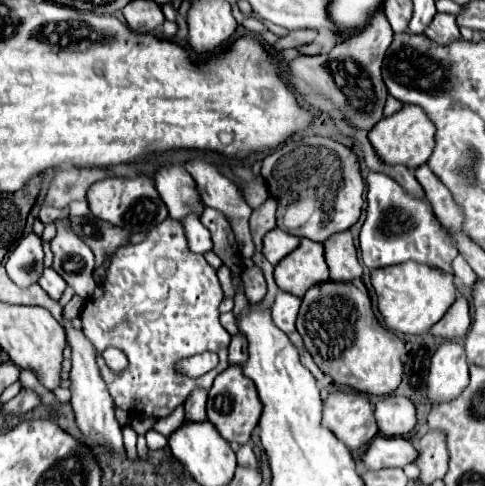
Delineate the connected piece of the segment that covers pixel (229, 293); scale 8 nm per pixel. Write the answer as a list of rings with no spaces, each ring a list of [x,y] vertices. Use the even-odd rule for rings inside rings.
[[[222,266],[222,268],[220,268],[220,270],[218,270],[218,278],[220,278],[220,284],[222,286],[224,295],[226,297],[233,298],[235,295],[235,290],[234,290],[232,282],[231,282],[230,269],[226,268],[226,266]]]

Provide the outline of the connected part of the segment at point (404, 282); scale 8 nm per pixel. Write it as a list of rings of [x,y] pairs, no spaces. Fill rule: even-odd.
[[[406,262],[400,266],[386,266],[384,270],[372,270],[372,286],[378,296],[378,310],[384,316],[384,322],[390,330],[404,332],[404,334],[424,334],[428,332],[454,304],[456,300],[456,286],[454,276],[444,274],[440,270],[432,270],[430,266],[420,266],[418,262]]]

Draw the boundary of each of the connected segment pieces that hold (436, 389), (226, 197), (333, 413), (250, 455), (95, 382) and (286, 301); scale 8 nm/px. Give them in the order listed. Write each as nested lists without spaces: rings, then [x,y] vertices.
[[[444,342],[438,346],[430,362],[426,398],[432,404],[454,400],[468,386],[468,360],[464,346]]]
[[[202,160],[186,164],[186,170],[196,180],[196,186],[204,204],[220,210],[228,218],[242,256],[252,258],[254,242],[248,230],[248,218],[252,214],[252,208],[246,204],[238,186],[230,178],[220,174],[212,164]]]
[[[332,392],[324,400],[322,426],[332,430],[340,442],[350,450],[368,446],[378,434],[374,420],[374,406],[366,394],[360,392]]]
[[[250,441],[244,446],[240,446],[240,450],[236,452],[238,454],[238,462],[242,466],[250,466],[250,468],[258,468],[258,462],[256,462],[256,456],[254,456],[253,443]]]
[[[62,318],[62,326],[66,328],[66,336],[68,336],[68,344],[72,348],[72,370],[70,370],[70,392],[72,392],[72,408],[76,414],[76,424],[82,430],[82,434],[90,440],[96,440],[98,444],[104,442],[108,448],[112,448],[118,454],[124,454],[124,444],[122,444],[122,434],[120,434],[120,424],[116,422],[114,416],[114,400],[100,376],[98,364],[96,364],[96,350],[92,346],[92,342],[84,336],[82,330],[72,326],[72,320]]]
[[[278,292],[274,306],[272,306],[272,320],[274,324],[284,330],[284,332],[294,332],[296,330],[296,316],[300,308],[300,298],[288,294],[288,292]]]

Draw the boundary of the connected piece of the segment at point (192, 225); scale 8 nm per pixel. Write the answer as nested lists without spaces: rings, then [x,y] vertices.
[[[188,216],[182,220],[186,234],[188,234],[188,244],[196,254],[206,254],[212,250],[212,240],[210,240],[210,232],[204,228],[204,224],[200,222],[198,216]]]

